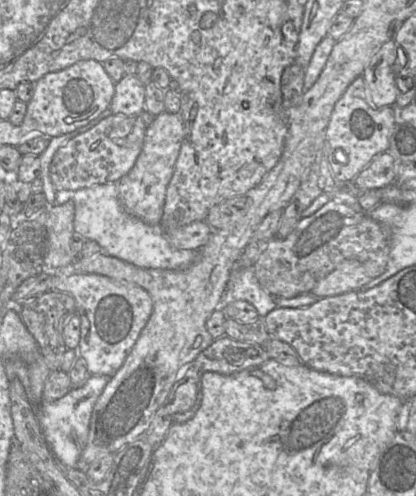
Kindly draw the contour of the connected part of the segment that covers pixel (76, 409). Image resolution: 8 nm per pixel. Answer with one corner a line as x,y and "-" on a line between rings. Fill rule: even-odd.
91,375
83,386
71,389
54,402
42,401
38,407
37,419
45,441
53,455
67,467
78,468
81,453
88,441
94,405
110,378
106,375

